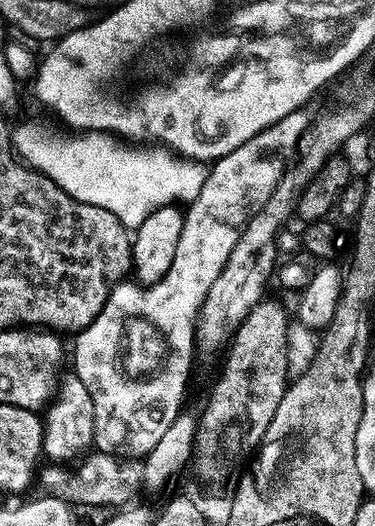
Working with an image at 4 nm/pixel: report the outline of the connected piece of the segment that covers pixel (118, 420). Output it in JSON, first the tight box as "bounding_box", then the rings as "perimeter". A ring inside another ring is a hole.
{"bounding_box":[74,110,310,462],"perimeter":[[[300,110],[286,114],[266,130],[254,134],[254,138],[242,142],[238,150],[230,150],[230,154],[215,161],[208,168],[208,177],[198,198],[194,198],[184,212],[182,238],[178,238],[178,250],[174,250],[170,270],[166,270],[157,284],[141,287],[136,282],[121,282],[116,285],[94,322],[75,337],[74,375],[86,390],[90,390],[90,402],[94,402],[94,447],[101,452],[117,458],[125,456],[123,459],[128,462],[139,461],[150,454],[176,416],[181,414],[185,407],[184,390],[192,372],[192,354],[197,353],[195,330],[200,307],[210,286],[226,266],[240,232],[274,194],[279,180],[297,155],[299,139],[310,127],[303,114]]]}

